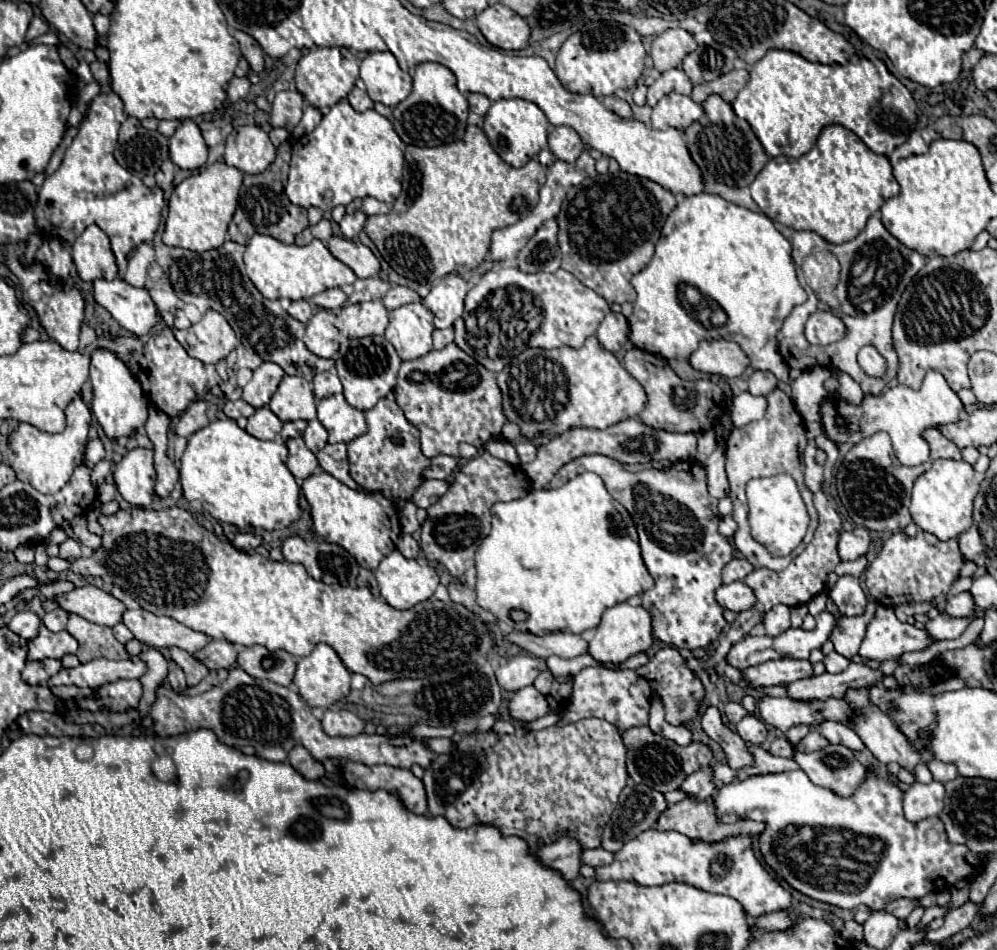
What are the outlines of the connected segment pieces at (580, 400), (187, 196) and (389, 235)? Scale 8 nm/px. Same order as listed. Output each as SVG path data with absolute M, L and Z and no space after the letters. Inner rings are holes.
M589 336L585 344L575 350L571 346L563 346L557 350L529 348L517 358L511 360L499 374L497 384L503 396L503 414L507 420L515 422L521 428L521 434L527 438L535 438L539 434L557 436L573 426L589 426L589 428L607 428L625 418L637 416L645 406L645 390L641 384L619 364L619 360L605 350L595 336Z
M215 162L211 166L205 166L201 172L185 178L169 196L169 216L165 222L163 242L167 246L179 246L193 252L219 248L235 214L241 184L243 172L225 162Z
M467 126L465 136L457 142L421 148L405 148L405 170L403 190L395 200L393 208L385 216L369 216L365 232L387 260L387 264L401 276L419 284L431 284L451 272L463 274L477 268L489 250L489 238L493 230L509 226L533 210L539 202L539 188L545 184L545 168L539 160L529 160L521 168L513 168L501 160L501 156L489 144L487 134L479 126Z

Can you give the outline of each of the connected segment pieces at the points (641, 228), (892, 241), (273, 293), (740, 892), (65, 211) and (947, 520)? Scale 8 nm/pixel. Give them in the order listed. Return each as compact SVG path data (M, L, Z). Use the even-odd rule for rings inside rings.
M617 172L617 174L607 174L607 176L599 174L595 178L583 180L579 186L569 190L561 206L561 212L557 214L559 248L563 254L561 268L575 274L585 286L601 294L609 304L635 302L635 290L629 284L629 280L633 274L641 272L653 258L653 248L661 234L661 226L665 224L665 218L675 206L677 206L675 196L667 188L663 188L661 184L649 178Z
M871 216L865 230L857 234L857 238L843 242L839 246L829 244L825 240L821 240L817 234L813 232L795 232L787 226L777 224L777 228L781 230L781 234L791 242L793 246L793 260L797 266L797 276L801 280L801 286L807 292L807 300L799 306L793 308L793 312L787 316L787 320L783 322L783 328L777 334L779 340L779 352L781 352L781 338L787 338L785 346L787 348L787 356L791 354L795 362L799 362L799 366L827 366L831 370L843 370L847 374L851 374L859 386L863 388L865 394L881 394L883 388L897 376L897 354L893 350L893 342L891 342L891 326L893 326L893 316L895 316L895 308L897 302L901 300L901 294L905 292L907 284L911 282L911 278L925 266L925 256L917 254L915 250L909 250L907 246L903 246L897 238L893 238L887 228L883 226L879 216ZM815 246L825 246L831 254L837 256L839 264L841 264L841 274L839 274L839 284L835 286L835 290L825 298L821 298L819 294L815 294L807 282L805 276L801 272L801 262L803 258L815 248ZM859 252L859 270L853 268L855 264L855 256ZM817 310L831 310L837 318L843 320L843 324L847 326L847 334L843 340L827 344L827 346L813 346L807 342L803 328L805 322L809 318L809 314L817 312ZM793 346L807 346L807 348L793 348ZM863 346L875 346L879 350L879 354L885 358L887 362L887 370L883 374L883 378L869 378L857 364L857 352Z
M255 234L247 242L247 250L243 254L245 270L255 288L269 300L289 298L289 300L309 300L311 296L329 290L329 288L343 288L357 280L355 272L339 262L321 240L313 240L307 246L297 244L283 244L267 234Z
M649 828L635 840L627 842L609 866L595 868L595 880L627 880L639 886L661 886L669 882L685 882L701 890L715 894L729 894L737 898L749 916L761 916L767 912L785 910L791 906L791 894L777 882L775 874L767 870L761 854L753 846L753 836L729 836L723 842L701 842L691 840L685 834Z
M115 92L99 94L93 98L91 110L71 146L65 150L61 166L57 172L45 178L35 210L37 228L45 236L59 236L69 244L89 224L97 224L111 240L119 274L123 274L127 268L127 254L137 244L153 240L165 204L161 188L147 188L137 176L119 166L113 156L117 130L125 118L127 114L123 110L123 100Z
M939 458L931 464L927 472L923 472L915 484L911 494L911 518L925 532L935 534L939 540L957 538L971 526L973 498L979 490L979 484L973 478L973 466L965 460L945 460Z

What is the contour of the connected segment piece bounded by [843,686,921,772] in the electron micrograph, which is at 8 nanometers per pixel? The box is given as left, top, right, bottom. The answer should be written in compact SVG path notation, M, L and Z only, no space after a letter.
M869 686L867 688L849 688L845 694L843 694L843 700L847 702L847 706L851 708L851 718L849 718L849 728L853 728L859 738L863 740L863 744L875 754L875 758L883 764L889 764L889 762L899 762L903 768L911 770L915 768L915 764L921 762L921 756L919 756L919 750L905 738L905 734L895 726L895 722L885 714L881 712L871 700L869 700Z

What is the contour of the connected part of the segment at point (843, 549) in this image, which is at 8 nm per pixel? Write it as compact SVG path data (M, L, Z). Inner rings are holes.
M857 526L851 532L841 532L837 544L841 560L855 560L867 554L867 548L869 548L869 534L863 526Z

